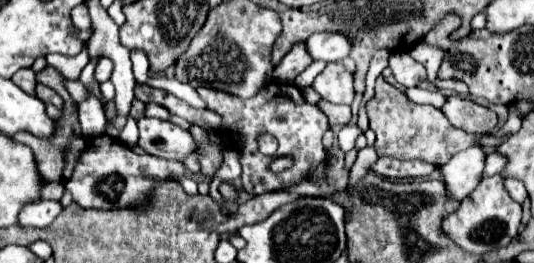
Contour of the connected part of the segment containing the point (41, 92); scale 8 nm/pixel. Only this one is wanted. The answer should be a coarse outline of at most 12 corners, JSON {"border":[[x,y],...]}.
{"border":[[36,86],[36,94],[42,102],[62,106],[62,98],[48,86]]}

